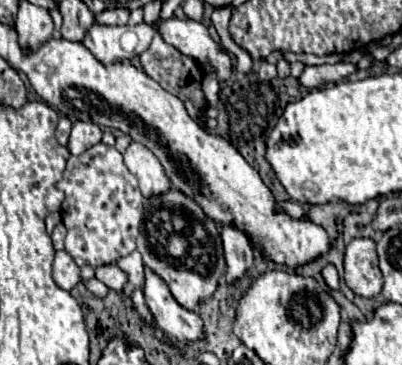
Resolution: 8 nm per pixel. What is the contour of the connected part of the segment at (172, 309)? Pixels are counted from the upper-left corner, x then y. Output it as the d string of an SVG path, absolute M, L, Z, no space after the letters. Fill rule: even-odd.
M144 266L144 300L150 314L156 320L156 326L164 330L166 336L176 340L200 340L202 338L202 320L196 312L180 306L170 294L166 282Z

